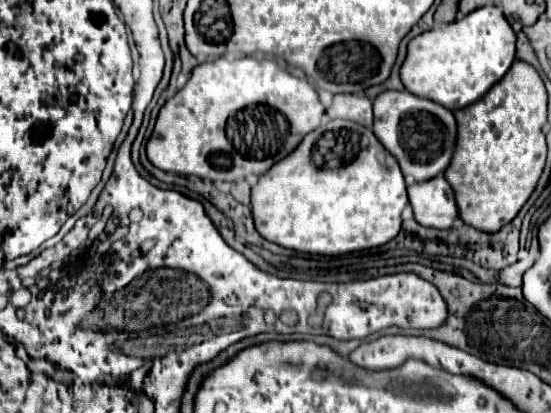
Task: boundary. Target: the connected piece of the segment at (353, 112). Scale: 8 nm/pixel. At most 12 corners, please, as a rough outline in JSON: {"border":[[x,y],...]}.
{"border":[[334,95],[330,119],[372,127],[372,101],[360,95]]}

